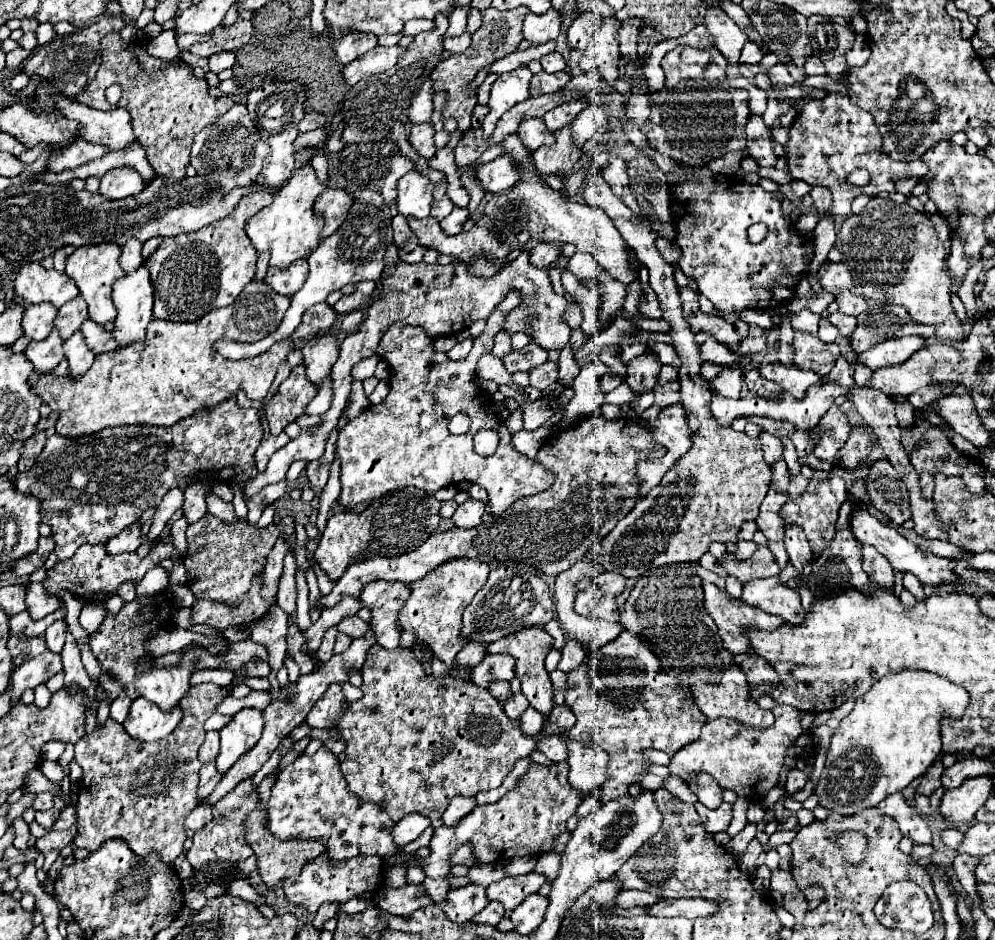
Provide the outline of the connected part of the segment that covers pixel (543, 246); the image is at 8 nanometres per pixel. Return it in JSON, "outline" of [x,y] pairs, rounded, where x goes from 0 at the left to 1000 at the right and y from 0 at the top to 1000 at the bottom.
{"outline":[[[541,259],[533,267],[533,280],[537,284],[551,284],[557,282],[557,278],[565,271],[565,263],[559,259]]]}

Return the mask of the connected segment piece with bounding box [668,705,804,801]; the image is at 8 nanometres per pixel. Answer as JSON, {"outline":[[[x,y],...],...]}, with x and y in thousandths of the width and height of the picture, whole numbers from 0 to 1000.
{"outline":[[[780,750],[778,752],[780,769],[768,778],[758,773],[744,773],[734,765],[718,765],[706,773],[706,782],[702,788],[689,793],[679,803],[675,803],[671,820],[673,827],[681,827],[687,833],[693,833],[693,827],[699,822],[716,824],[726,839],[736,839],[744,848],[754,852],[764,852],[776,837],[784,831],[784,820],[788,816],[788,807],[792,803],[792,795],[808,780],[804,756],[796,750]]]}

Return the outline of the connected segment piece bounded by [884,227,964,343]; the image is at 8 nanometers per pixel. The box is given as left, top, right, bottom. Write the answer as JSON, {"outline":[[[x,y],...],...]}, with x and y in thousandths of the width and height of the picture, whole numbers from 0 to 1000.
{"outline":[[[925,241],[925,246],[921,246],[921,254],[917,254],[917,271],[913,271],[913,284],[909,284],[905,301],[892,301],[892,305],[888,305],[888,314],[892,314],[892,318],[896,318],[898,324],[909,324],[919,341],[939,346],[943,350],[941,356],[947,363],[957,365],[969,361],[969,350],[965,348],[967,344],[955,324],[959,297],[953,290],[951,273],[953,269],[945,259],[941,246]]]}

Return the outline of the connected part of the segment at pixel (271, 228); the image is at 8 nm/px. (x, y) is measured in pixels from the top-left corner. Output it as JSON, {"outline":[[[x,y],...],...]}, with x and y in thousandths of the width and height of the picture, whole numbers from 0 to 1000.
{"outline":[[[314,176],[299,178],[295,188],[289,190],[285,199],[275,205],[275,214],[265,220],[259,229],[255,229],[247,237],[247,248],[255,259],[257,267],[271,267],[271,282],[273,284],[289,284],[297,276],[308,276],[318,261],[322,259],[322,244],[326,239],[326,231],[316,224],[316,216],[322,205],[328,203],[328,195],[322,195]]]}

